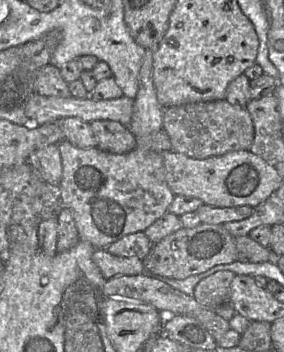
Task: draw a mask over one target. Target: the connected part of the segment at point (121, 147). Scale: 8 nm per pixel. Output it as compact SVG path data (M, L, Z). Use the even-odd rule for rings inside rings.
M95 120L90 123L97 148L112 154L124 154L137 146L130 129L114 120Z

